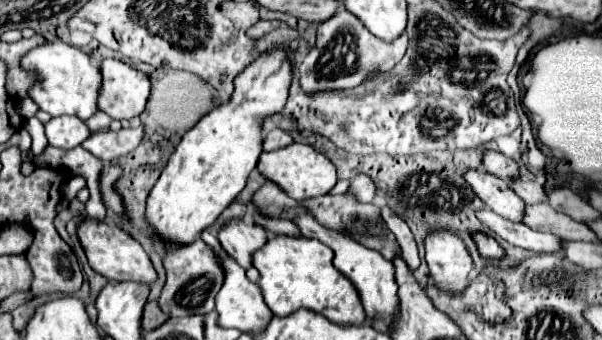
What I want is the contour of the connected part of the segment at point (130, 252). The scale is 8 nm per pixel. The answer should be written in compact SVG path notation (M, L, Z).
M83 220L77 236L81 240L81 246L87 254L89 266L107 278L109 282L141 282L141 284L153 284L157 280L157 272L147 256L147 252L141 248L141 244L131 238L125 230L113 228L107 222L93 222L93 220Z

